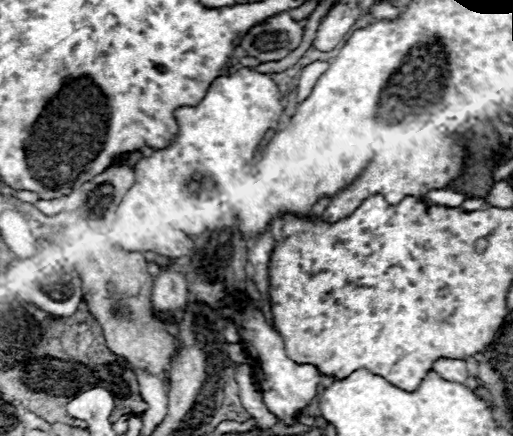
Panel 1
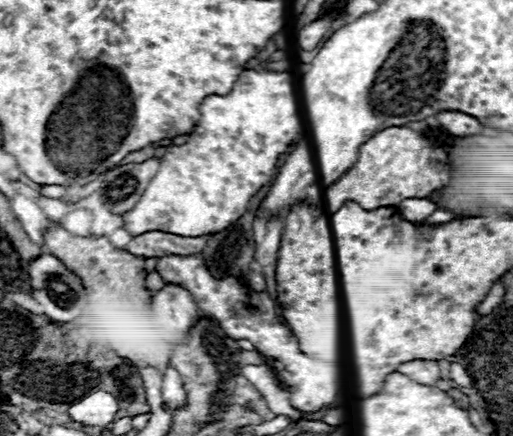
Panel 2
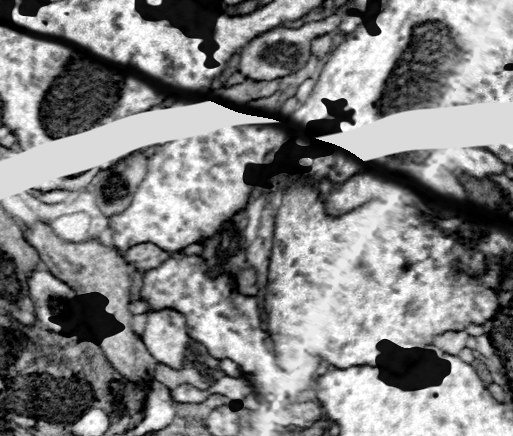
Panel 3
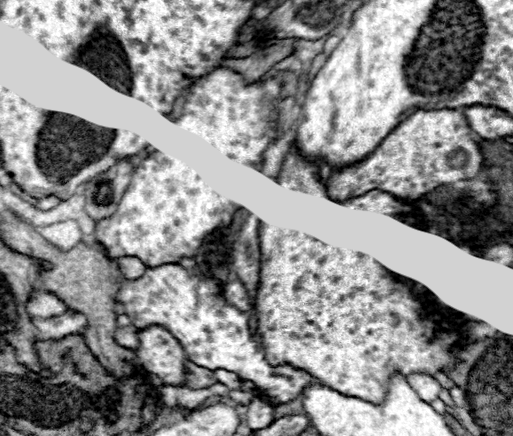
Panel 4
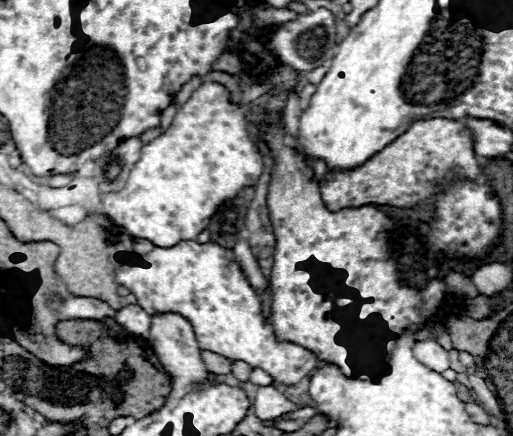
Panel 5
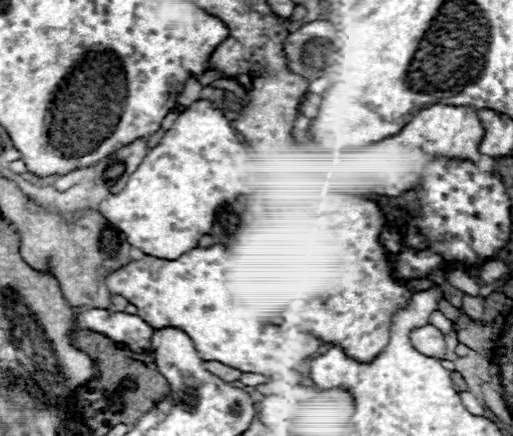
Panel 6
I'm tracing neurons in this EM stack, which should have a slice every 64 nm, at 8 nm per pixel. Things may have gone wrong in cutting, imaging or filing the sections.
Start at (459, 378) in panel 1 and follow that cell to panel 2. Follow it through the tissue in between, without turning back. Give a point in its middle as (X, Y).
(425, 371)

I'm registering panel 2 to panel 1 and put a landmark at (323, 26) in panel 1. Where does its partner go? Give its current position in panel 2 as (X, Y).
(305, 25)

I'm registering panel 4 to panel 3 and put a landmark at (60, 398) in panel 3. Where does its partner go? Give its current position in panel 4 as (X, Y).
(50, 401)

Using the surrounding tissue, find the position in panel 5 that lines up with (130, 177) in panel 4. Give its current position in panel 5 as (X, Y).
(137, 160)

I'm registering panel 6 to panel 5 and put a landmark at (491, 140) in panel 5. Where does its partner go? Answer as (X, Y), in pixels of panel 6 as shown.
(492, 131)

